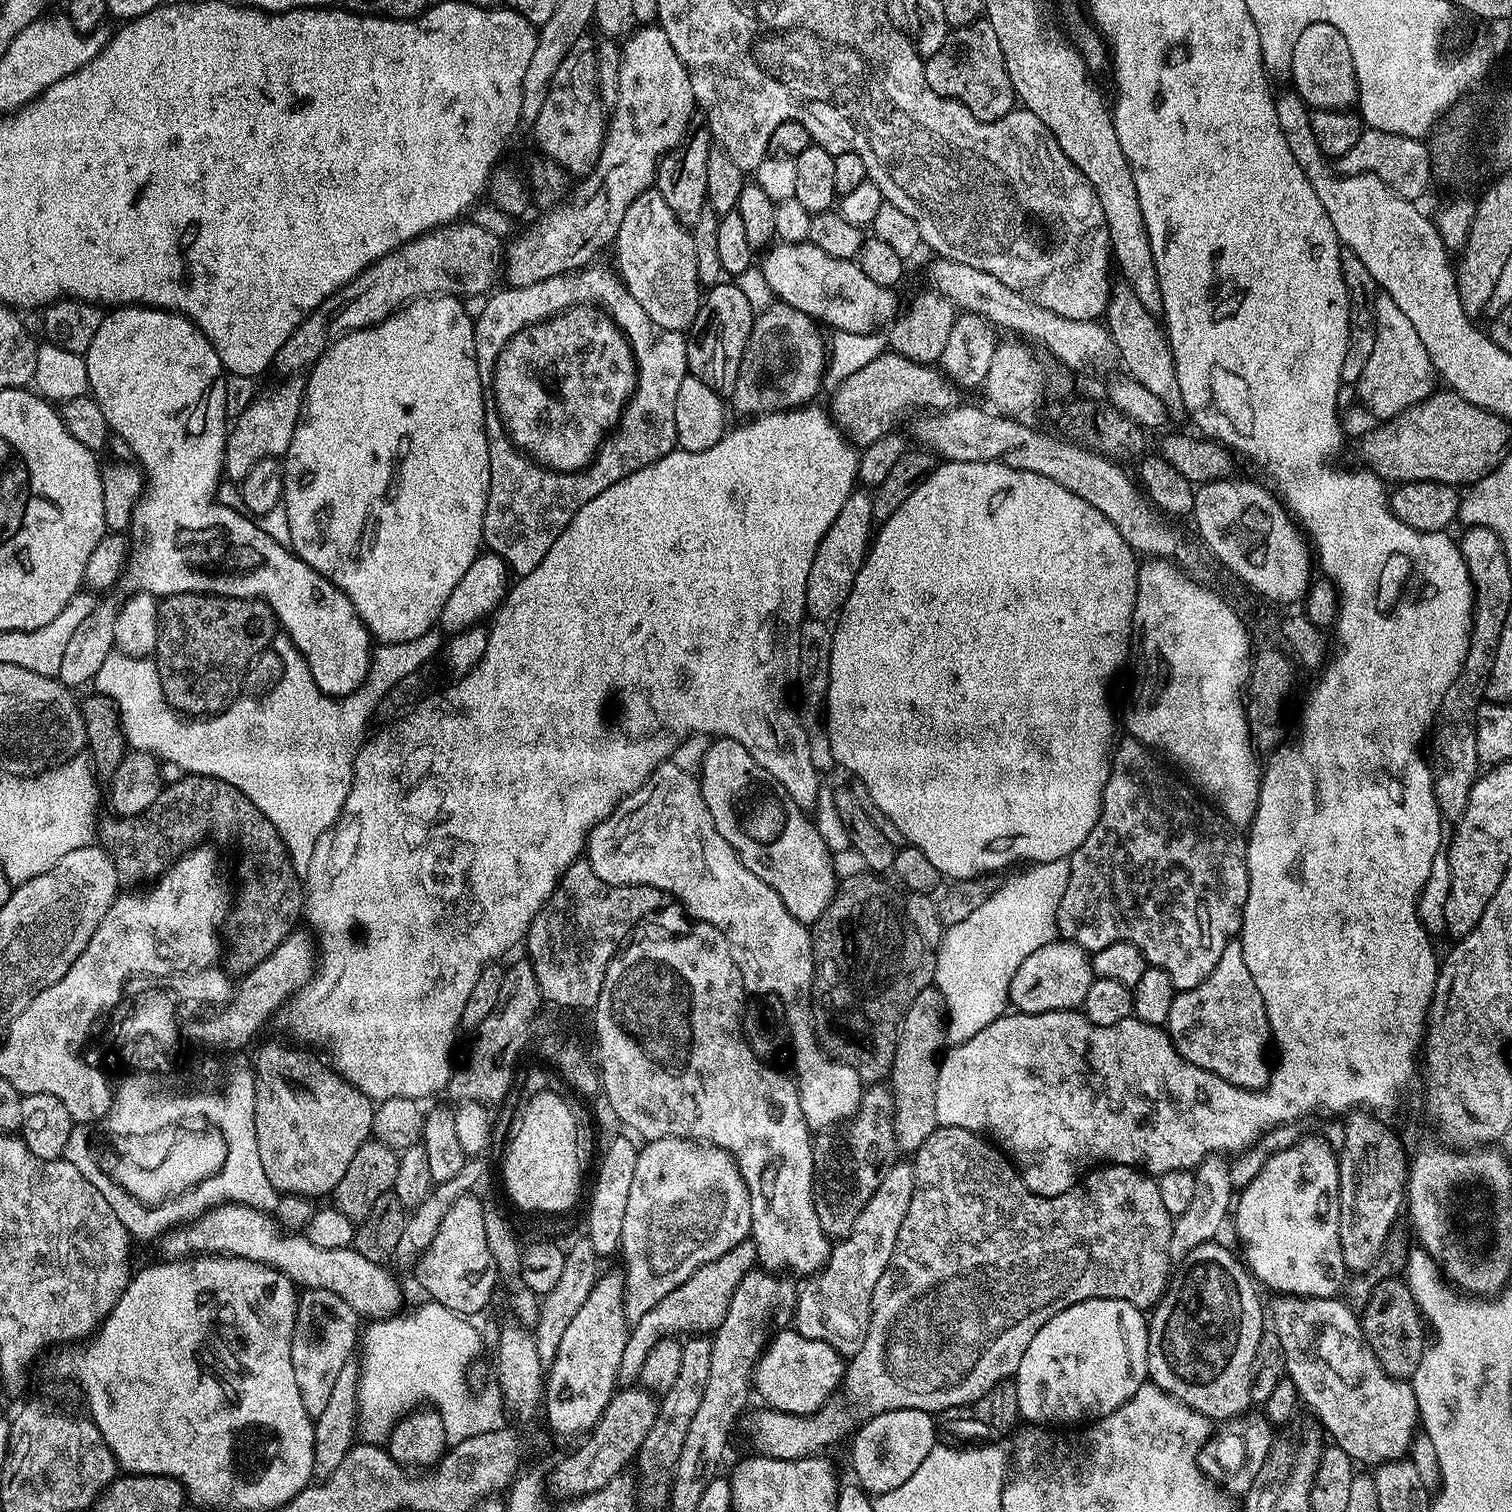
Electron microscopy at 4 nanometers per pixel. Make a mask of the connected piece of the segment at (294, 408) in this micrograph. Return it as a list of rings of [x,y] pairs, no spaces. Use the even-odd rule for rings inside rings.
[[[284,384],[272,393],[262,391],[249,402],[248,408],[235,417],[236,429],[227,433],[224,441],[223,475],[236,482],[243,482],[251,468],[260,459],[266,457],[283,457],[287,452],[296,425],[302,420],[301,389]]]

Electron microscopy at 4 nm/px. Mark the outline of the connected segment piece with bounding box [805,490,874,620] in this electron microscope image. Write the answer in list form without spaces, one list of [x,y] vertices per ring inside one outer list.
[[[855,491],[843,503],[842,511],[831,523],[816,551],[806,588],[805,611],[811,619],[831,619],[829,617],[837,615],[846,598],[852,595],[853,584],[867,555],[873,522],[871,497],[863,491]]]

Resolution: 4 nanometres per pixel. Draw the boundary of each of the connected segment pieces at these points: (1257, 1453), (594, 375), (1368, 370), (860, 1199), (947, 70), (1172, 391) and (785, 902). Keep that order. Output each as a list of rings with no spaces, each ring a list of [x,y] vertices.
[[[1247,1412],[1243,1416],[1232,1417],[1213,1431],[1196,1460],[1208,1479],[1215,1481],[1231,1495],[1243,1496],[1254,1482],[1254,1475],[1258,1474],[1259,1467],[1266,1460],[1266,1454],[1269,1453],[1275,1437],[1274,1426],[1267,1416],[1260,1412]]]
[[[556,314],[543,322],[535,323],[509,335],[503,341],[504,349],[500,352],[500,357],[496,360],[496,373],[490,376],[490,388],[496,391],[494,407],[500,412],[500,418],[508,430],[508,439],[516,445],[521,453],[527,454],[535,463],[554,472],[567,474],[569,472],[579,472],[588,467],[596,459],[606,437],[619,425],[620,419],[624,414],[628,401],[632,398],[632,393],[636,391],[636,377],[638,369],[636,361],[629,359],[628,349],[620,336],[616,335],[615,328],[610,328],[606,322],[592,322],[592,336],[588,342],[588,336],[576,330],[574,336],[574,314]]]
[[[1386,294],[1377,295],[1374,321],[1376,341],[1361,372],[1358,388],[1364,407],[1376,415],[1377,421],[1383,422],[1431,396],[1437,387],[1435,384],[1438,384],[1438,373],[1432,367],[1430,354],[1426,354],[1426,346],[1422,346],[1422,339],[1418,338],[1413,323],[1406,318],[1406,314],[1402,314],[1402,310],[1398,310],[1394,298]]]
[[[884,1086],[869,1087],[860,1097],[860,1109],[855,1116],[837,1128],[840,1128],[837,1132],[821,1131],[812,1145],[812,1201],[825,1236],[839,1242],[850,1234],[854,1222],[858,1222],[858,1214],[870,1202],[874,1190],[878,1190],[885,1172],[897,1163],[891,1091]]]
[[[986,18],[978,19],[970,26],[951,29],[942,42],[942,50],[925,59],[924,73],[934,94],[957,100],[974,114],[976,120],[1001,120],[1017,107],[1016,91],[1006,70],[998,34],[994,34],[994,26],[990,26]]]
[[[1117,283],[1111,289],[1106,305],[1106,327],[1110,337],[1111,347],[1116,347],[1120,360],[1131,379],[1137,380],[1150,394],[1154,394],[1162,402],[1169,417],[1183,417],[1185,415],[1182,402],[1182,390],[1178,390],[1178,374],[1174,366],[1172,348],[1168,345],[1168,338],[1157,313],[1146,310],[1142,302],[1138,302],[1138,294],[1127,284]]]
[[[713,739],[699,765],[698,779],[718,834],[730,842],[746,870],[758,874],[782,898],[782,906],[798,922],[815,925],[836,896],[838,869],[809,813],[796,805],[792,795],[765,768],[754,762],[752,752],[742,742]]]

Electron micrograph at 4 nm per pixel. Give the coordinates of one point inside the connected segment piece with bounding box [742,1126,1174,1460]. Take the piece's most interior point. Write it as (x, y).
(982, 1263)

